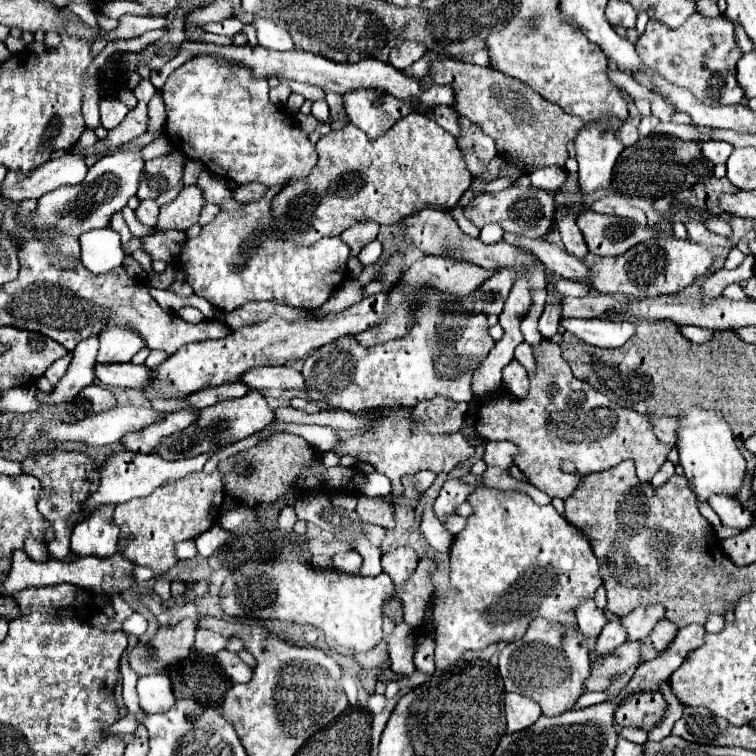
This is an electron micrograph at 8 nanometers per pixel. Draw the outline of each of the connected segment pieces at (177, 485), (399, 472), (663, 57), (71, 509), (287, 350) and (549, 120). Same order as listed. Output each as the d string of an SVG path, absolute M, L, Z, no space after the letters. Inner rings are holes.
M215 470L209 476L203 476L203 472L191 472L189 476L167 482L159 486L153 494L147 498L135 498L131 502L123 502L115 506L115 518L113 522L121 528L121 538L133 536L133 540L127 542L123 556L137 562L139 566L149 566L157 572L155 582L155 594L161 600L169 600L169 580L167 570L177 564L175 544L197 538L205 530L209 530L219 516L219 506L223 502L223 484L221 474Z
M393 408L381 410L379 420L371 426L371 430L363 432L361 436L349 436L343 440L335 450L341 456L355 456L363 462L369 462L375 466L377 472L385 474L393 484L399 484L407 474L417 474L421 470L433 470L433 472L451 472L457 464L465 462L469 456L473 456L473 448L463 438L461 432L455 434L429 434L423 430L411 432L411 410L407 408Z
M695 12L679 28L667 28L659 20L649 20L645 34L635 44L635 50L649 68L659 72L669 82L687 88L699 100L705 96L707 102L711 96L719 104L743 102L743 90L735 78L735 64L743 54L735 44L733 24L725 16L705 18Z
M49 450L49 452L37 452L27 456L21 462L21 470L25 474L31 474L35 478L41 480L43 488L47 492L55 490L55 494L45 494L39 504L37 504L39 512L51 522L53 530L55 530L55 538L47 544L49 552L63 560L69 554L69 536L73 530L73 524L69 522L71 516L75 516L75 512L83 510L83 504L87 502L87 498L99 488L99 468L97 464L83 452L65 452L65 450Z
M379 292L371 298L365 298L353 306L349 306L335 320L307 318L307 320L287 322L279 316L273 316L271 320L267 320L263 324L235 330L233 336L227 336L221 340L203 340L203 342L187 344L187 346L179 348L173 356L169 356L165 362L151 368L153 380L141 392L147 396L147 400L183 398L183 396L189 396L189 394L199 392L203 388L209 388L209 386L239 382L247 370L257 368L257 366L281 366L281 364L289 364L293 360L305 360L311 352L319 350L327 342L335 342L337 338L341 338L345 334L359 334L359 332L379 324L385 304L387 304L387 296L383 292Z
M435 58L429 66L435 72L437 84L451 84L455 88L455 112L467 116L487 132L507 162L517 164L523 172L533 172L545 166L563 166L567 156L567 142L575 140L585 122L567 114L563 108L547 102L533 88L505 76L503 72L467 64L455 58Z

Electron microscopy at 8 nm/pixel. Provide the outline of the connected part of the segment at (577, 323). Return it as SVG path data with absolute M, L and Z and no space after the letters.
M561 318L559 326L567 332L579 336L587 344L595 344L599 348L619 348L635 334L635 324L631 324L631 322L611 324L611 320Z

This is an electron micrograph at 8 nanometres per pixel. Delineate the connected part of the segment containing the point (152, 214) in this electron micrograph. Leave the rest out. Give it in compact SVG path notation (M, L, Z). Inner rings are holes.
M141 200L139 208L135 210L135 216L143 226L153 226L157 222L157 214L159 214L159 206L155 200Z

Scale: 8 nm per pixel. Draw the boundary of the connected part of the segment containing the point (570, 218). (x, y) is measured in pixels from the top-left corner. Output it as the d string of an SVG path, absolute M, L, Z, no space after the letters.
M565 212L565 214L561 214L561 218L559 218L559 222L557 222L557 228L559 228L559 232L561 232L565 250L567 250L571 256L577 256L579 260L583 260L589 250L587 250L587 246L585 246L583 234L579 232L579 228L577 228L577 224L575 224L575 216L577 216L577 212Z

